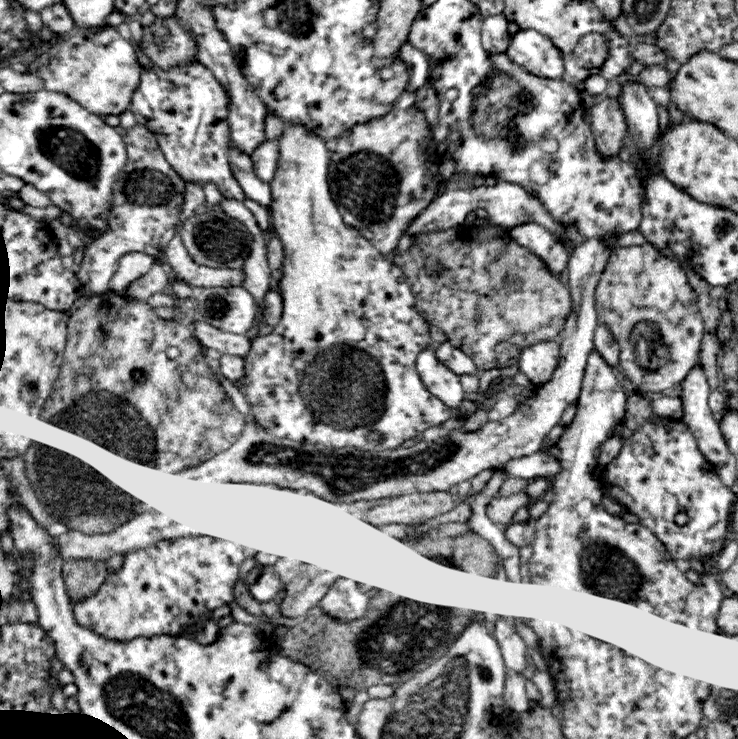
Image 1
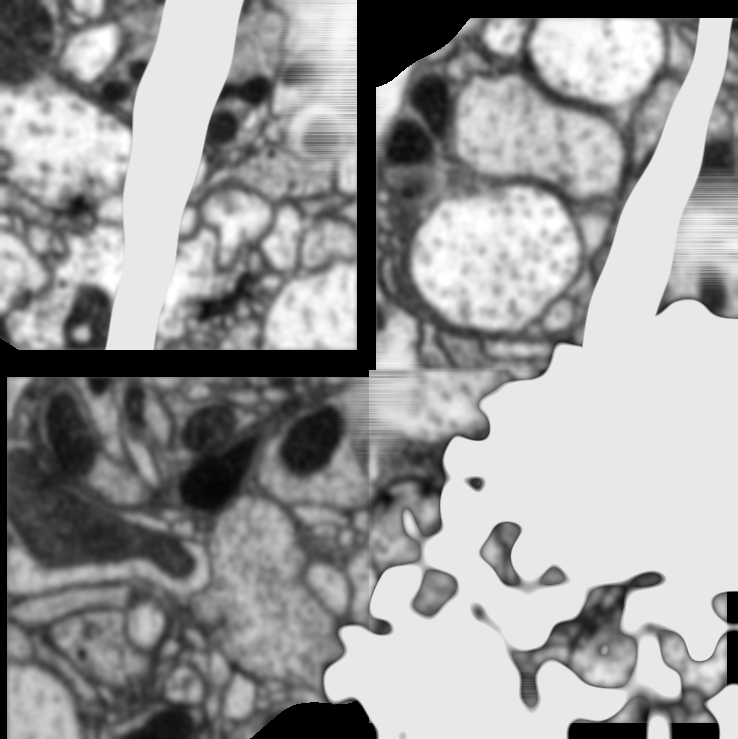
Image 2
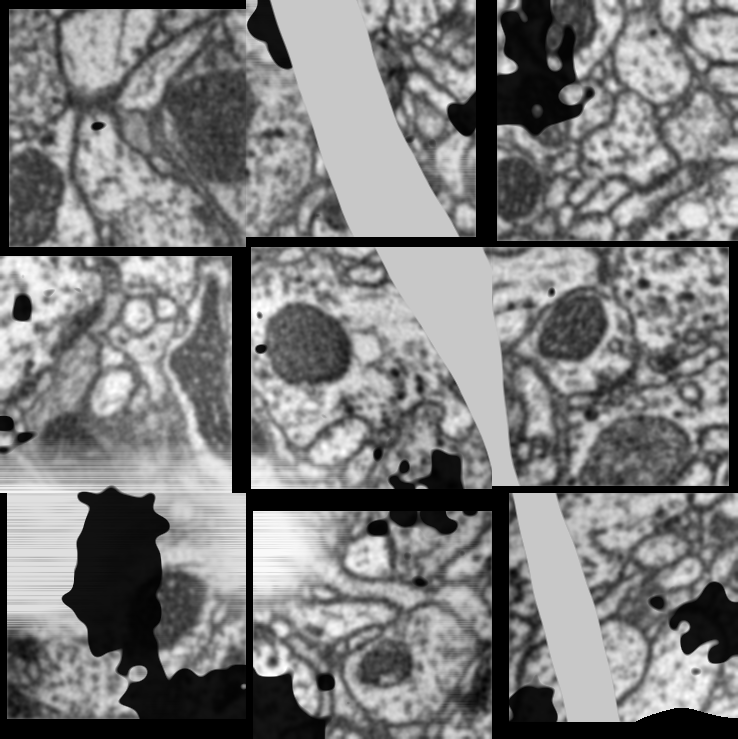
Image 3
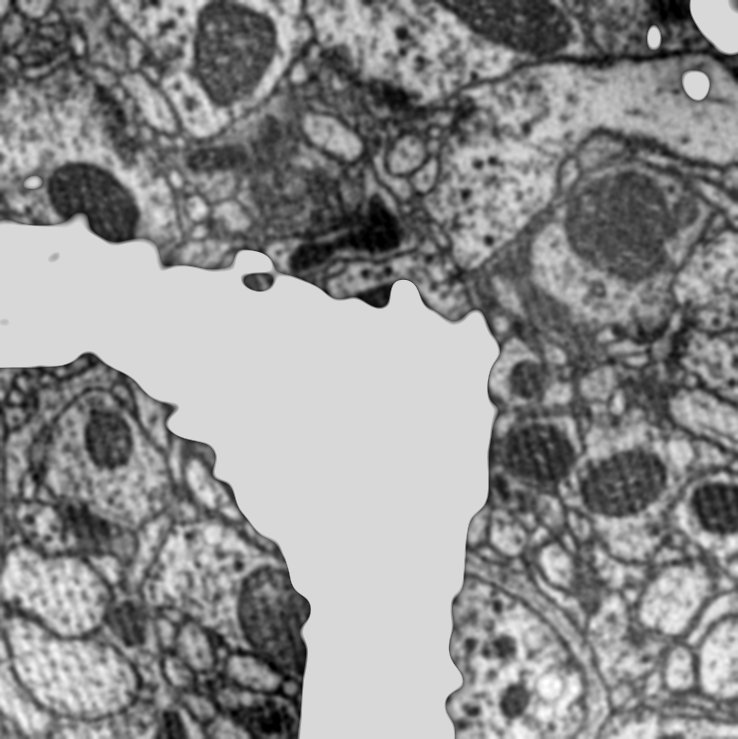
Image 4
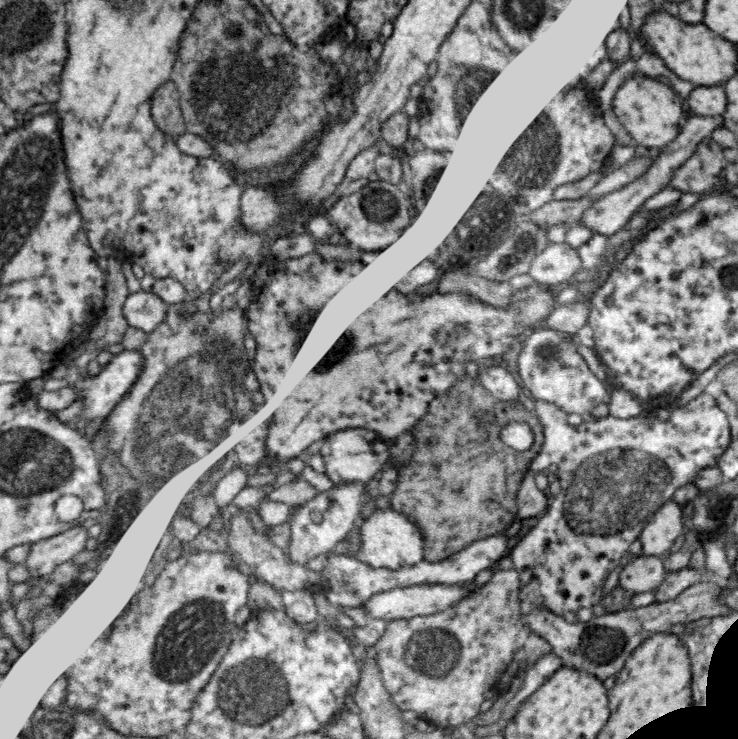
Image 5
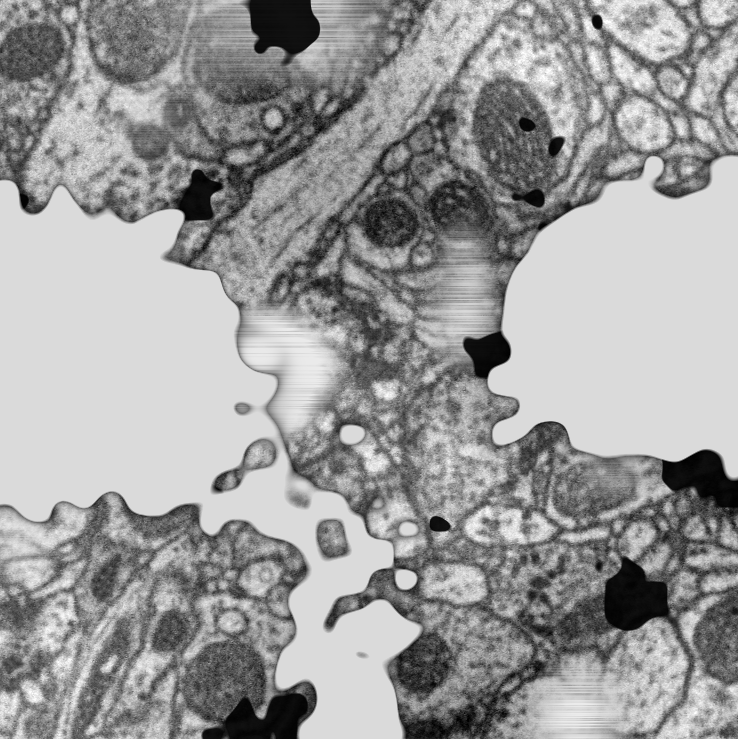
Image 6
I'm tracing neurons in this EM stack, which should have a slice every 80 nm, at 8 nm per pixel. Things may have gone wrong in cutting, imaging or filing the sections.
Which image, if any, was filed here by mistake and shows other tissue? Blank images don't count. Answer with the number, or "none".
2

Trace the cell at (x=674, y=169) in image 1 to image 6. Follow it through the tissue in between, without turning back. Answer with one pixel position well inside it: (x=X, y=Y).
(x=533, y=736)

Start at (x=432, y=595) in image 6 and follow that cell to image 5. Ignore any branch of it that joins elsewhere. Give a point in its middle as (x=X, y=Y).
(x=415, y=600)

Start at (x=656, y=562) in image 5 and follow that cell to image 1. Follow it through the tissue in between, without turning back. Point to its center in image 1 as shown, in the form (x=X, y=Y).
(x=608, y=121)

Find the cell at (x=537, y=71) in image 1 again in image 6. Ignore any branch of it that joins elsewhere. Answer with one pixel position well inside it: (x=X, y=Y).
(x=640, y=536)

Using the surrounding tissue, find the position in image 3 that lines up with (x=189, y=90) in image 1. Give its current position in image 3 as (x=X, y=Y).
(x=657, y=148)

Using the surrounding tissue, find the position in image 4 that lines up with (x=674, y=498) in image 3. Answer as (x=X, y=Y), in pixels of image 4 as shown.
(x=239, y=638)

